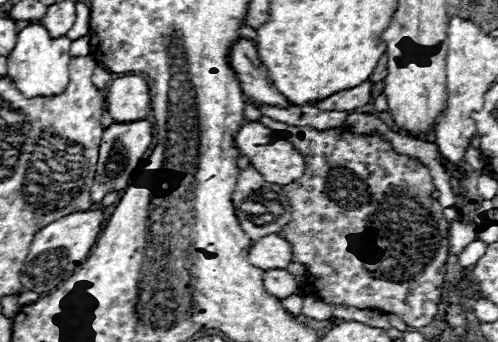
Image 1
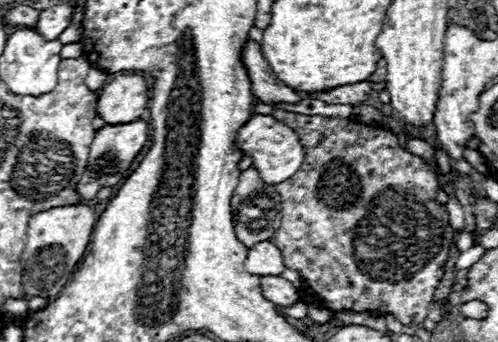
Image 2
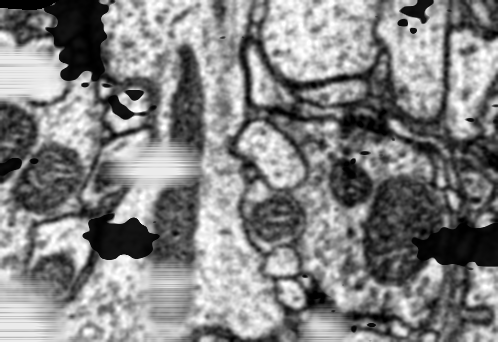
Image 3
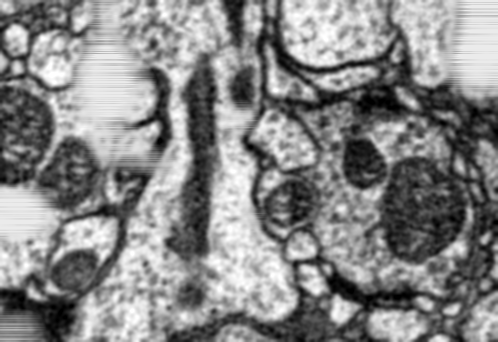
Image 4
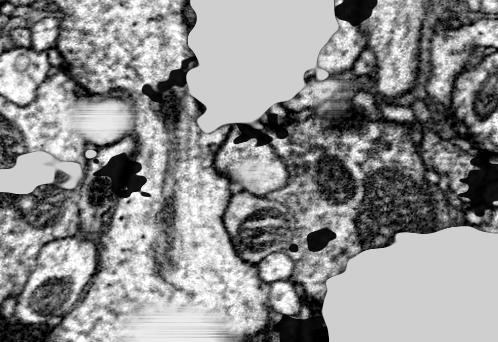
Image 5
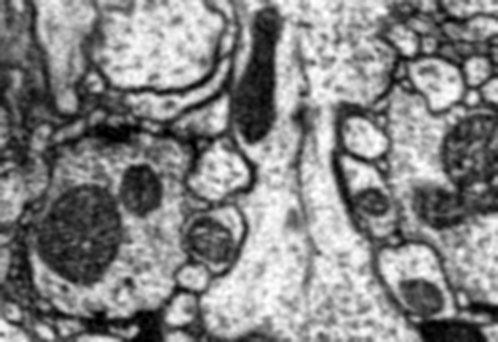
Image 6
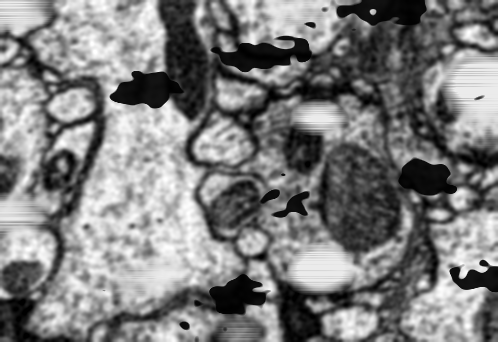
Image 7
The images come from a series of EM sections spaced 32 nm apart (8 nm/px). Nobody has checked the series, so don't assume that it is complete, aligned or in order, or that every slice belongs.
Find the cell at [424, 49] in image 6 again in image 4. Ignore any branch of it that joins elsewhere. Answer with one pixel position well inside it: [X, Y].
[59, 16]

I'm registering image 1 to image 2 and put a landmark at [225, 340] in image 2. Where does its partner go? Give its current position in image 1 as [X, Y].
[234, 338]

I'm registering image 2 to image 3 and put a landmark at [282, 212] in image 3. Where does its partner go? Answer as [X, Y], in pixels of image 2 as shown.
[264, 207]

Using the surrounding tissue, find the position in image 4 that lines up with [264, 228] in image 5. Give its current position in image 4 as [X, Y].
[290, 204]

